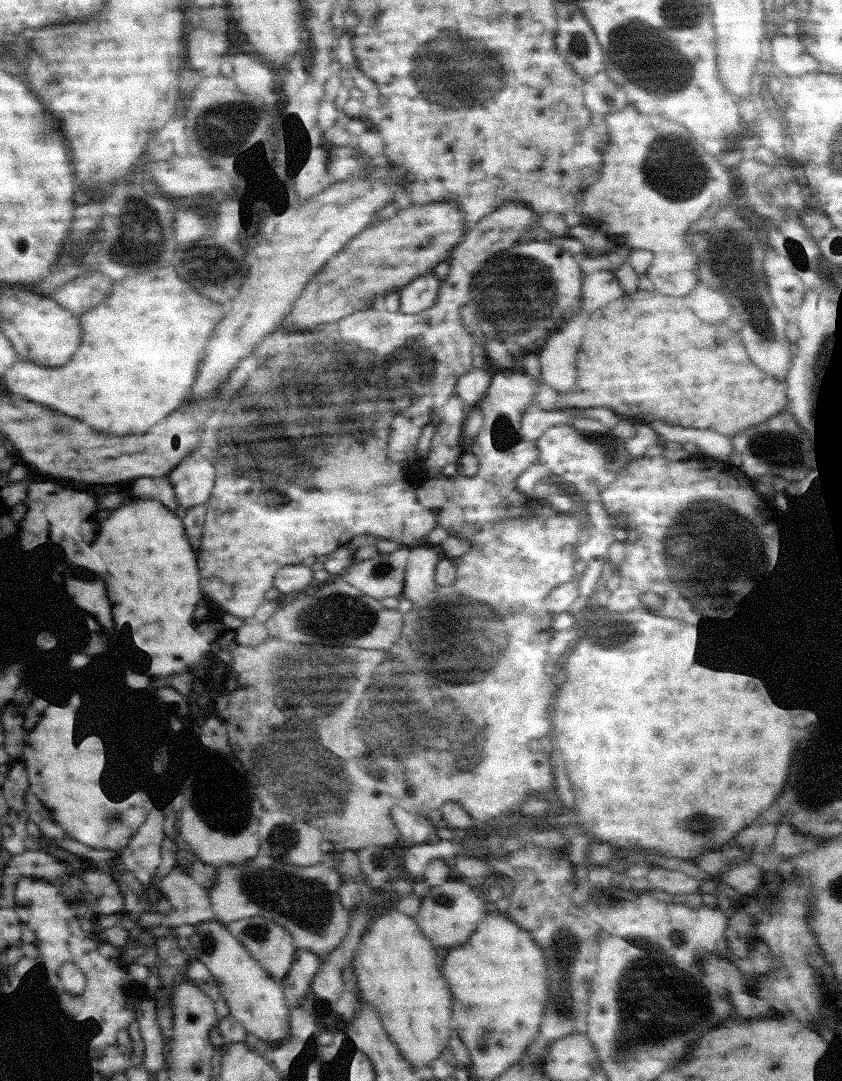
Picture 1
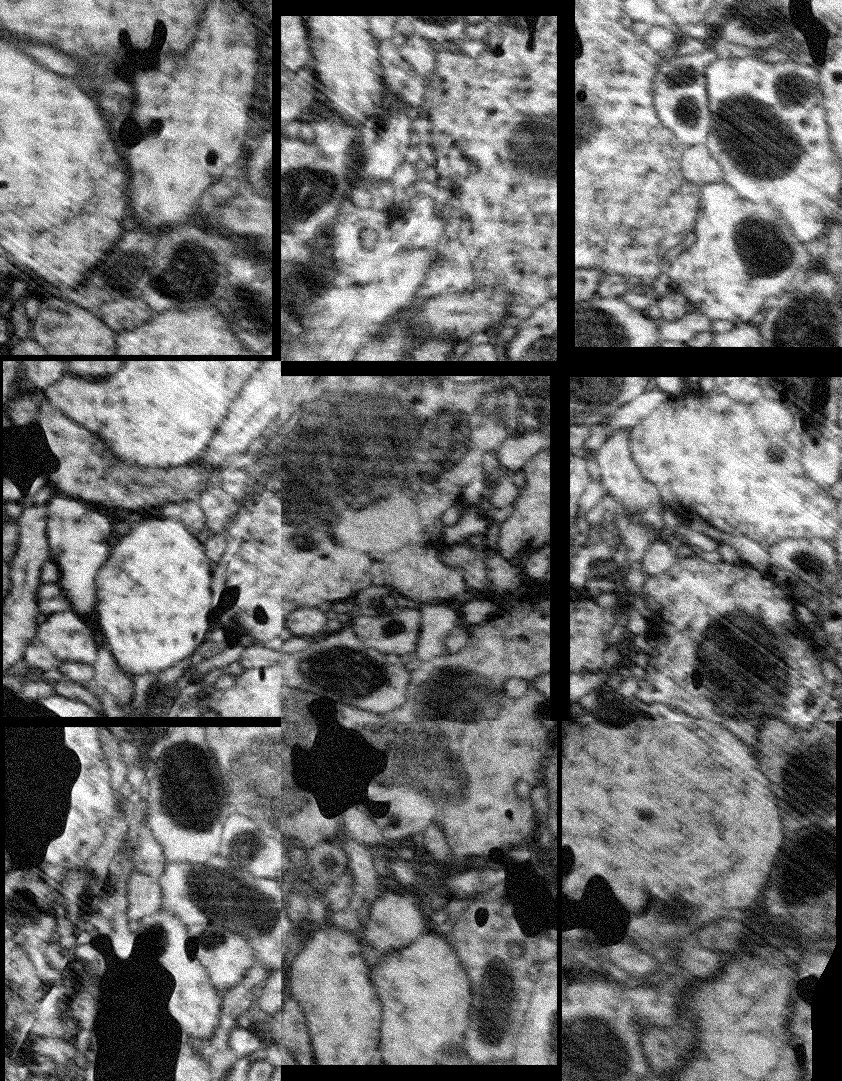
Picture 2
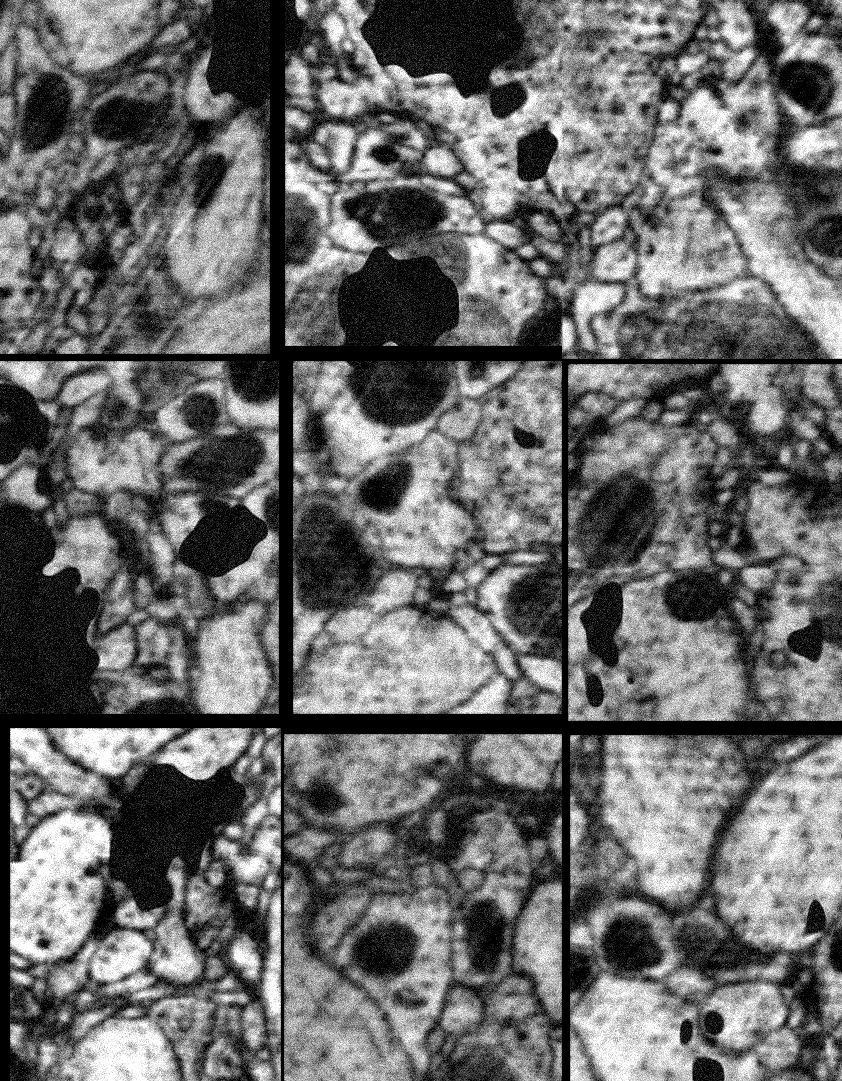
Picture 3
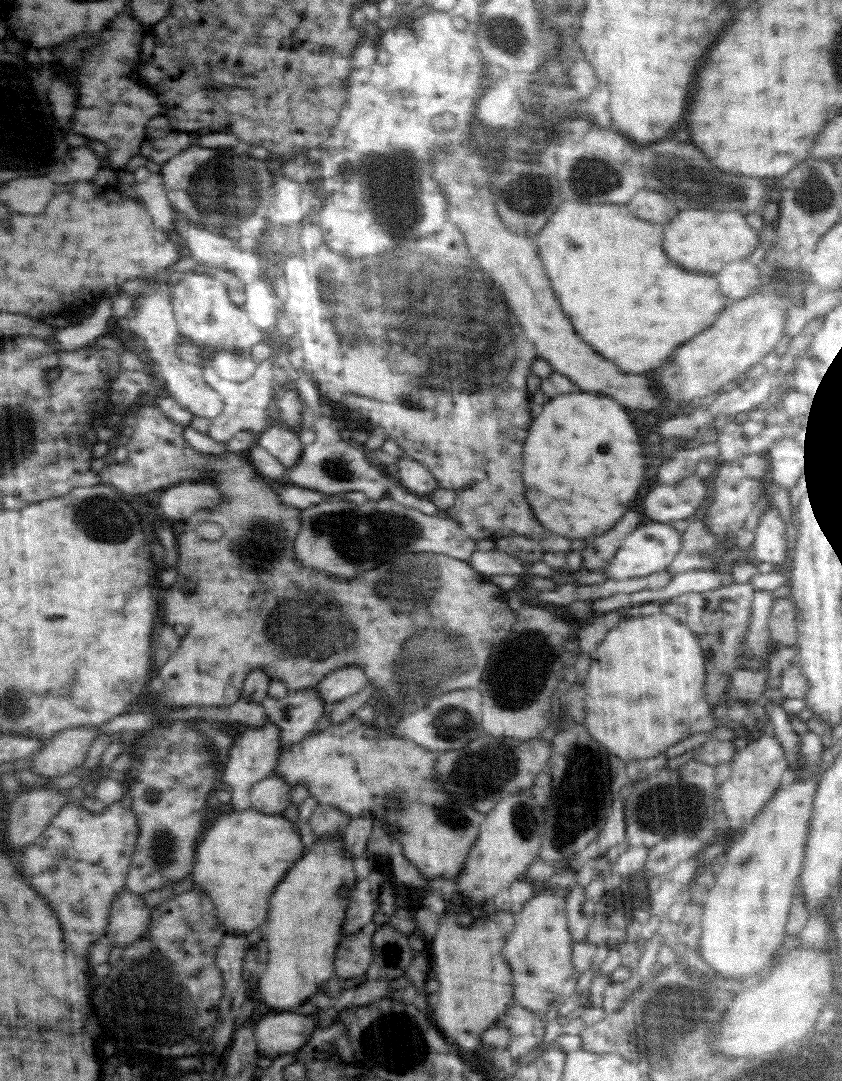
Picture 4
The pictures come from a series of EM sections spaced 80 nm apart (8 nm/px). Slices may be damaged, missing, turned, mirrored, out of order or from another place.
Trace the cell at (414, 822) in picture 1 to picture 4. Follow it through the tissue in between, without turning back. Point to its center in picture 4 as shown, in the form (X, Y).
(343, 683)

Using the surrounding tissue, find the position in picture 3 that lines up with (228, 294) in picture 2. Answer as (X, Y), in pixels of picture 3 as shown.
(591, 951)

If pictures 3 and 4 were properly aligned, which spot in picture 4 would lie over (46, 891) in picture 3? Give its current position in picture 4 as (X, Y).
(582, 476)

